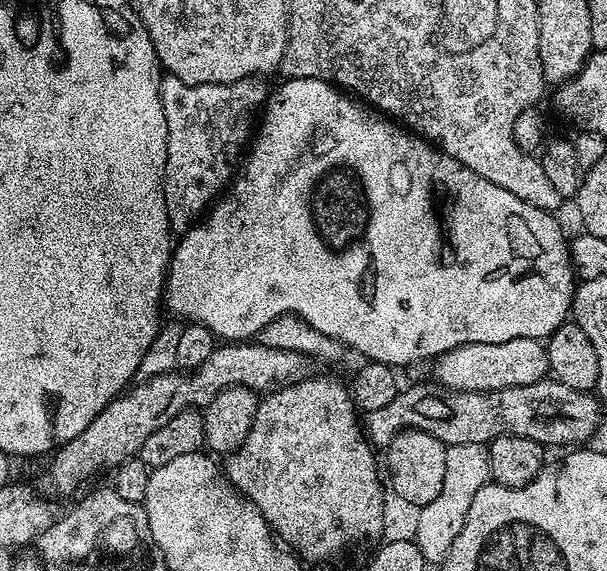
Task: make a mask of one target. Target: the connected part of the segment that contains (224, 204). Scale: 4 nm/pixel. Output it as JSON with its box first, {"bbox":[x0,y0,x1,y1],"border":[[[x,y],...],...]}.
{"bbox":[163,78,575,366],"border":[[[315,78],[286,79],[281,83],[285,84],[279,85],[278,88],[274,87],[263,105],[263,111],[259,116],[259,127],[255,132],[255,139],[248,145],[247,155],[243,160],[245,176],[238,175],[232,181],[228,191],[206,211],[204,217],[198,220],[193,227],[187,229],[187,231],[180,233],[178,240],[181,241],[178,244],[176,241],[175,247],[172,249],[167,269],[163,304],[168,311],[169,308],[173,311],[172,315],[174,317],[180,318],[185,322],[196,322],[207,326],[207,330],[211,330],[214,337],[220,338],[222,341],[245,342],[250,338],[256,337],[273,320],[280,316],[292,314],[301,320],[305,320],[320,334],[329,335],[331,339],[339,341],[346,349],[354,348],[359,355],[365,356],[361,358],[364,358],[366,361],[374,364],[388,364],[390,366],[417,364],[420,360],[427,359],[428,356],[438,358],[455,347],[461,347],[469,343],[501,343],[515,338],[531,338],[545,342],[548,341],[551,333],[559,330],[559,326],[570,319],[575,291],[571,244],[567,236],[565,240],[565,232],[561,229],[560,222],[556,220],[558,217],[554,213],[539,210],[535,206],[531,206],[531,202],[523,202],[523,198],[515,198],[515,194],[511,194],[511,190],[503,190],[503,186],[495,186],[495,182],[487,182],[487,178],[479,178],[479,174],[475,174],[475,170],[467,170],[467,166],[463,166],[463,162],[451,158],[446,152],[442,152],[440,148],[430,143],[430,141],[421,139],[420,136],[402,127],[400,123],[394,122],[390,117],[374,110],[372,107],[366,106],[364,103],[358,102],[352,95],[346,94],[342,89],[332,84],[316,80]]]}

